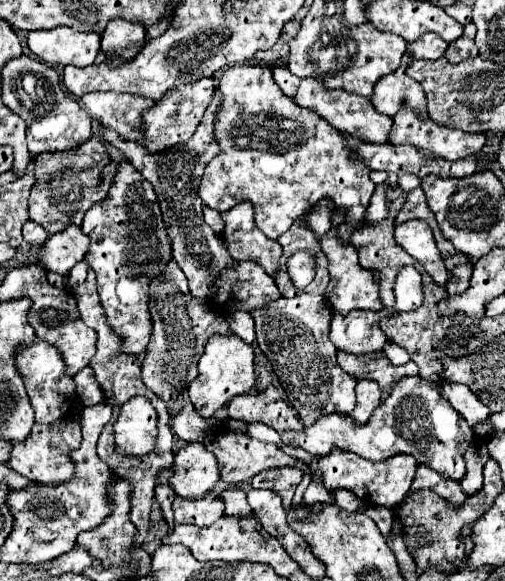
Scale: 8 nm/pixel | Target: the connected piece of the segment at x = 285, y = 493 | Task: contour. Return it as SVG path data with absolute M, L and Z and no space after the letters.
M273 468L273 470L259 472L255 478L257 478L255 488L275 490L283 500L283 508L287 508L287 506L291 506L295 486L299 484L299 480L295 480L295 478L303 478L303 472L295 470L295 468Z

